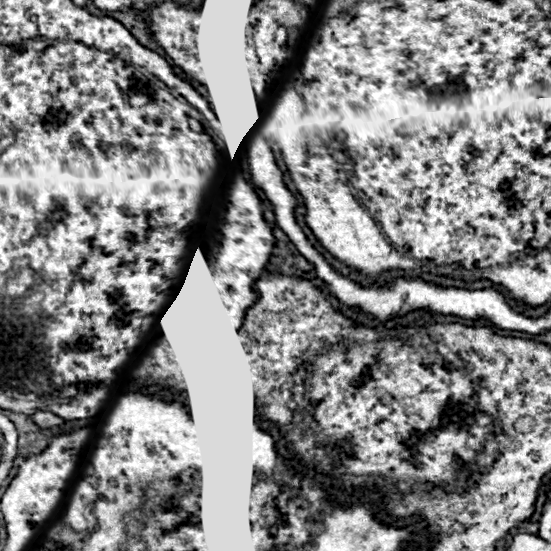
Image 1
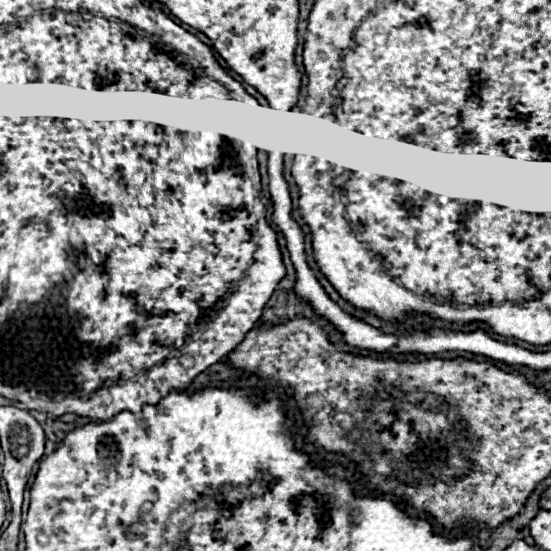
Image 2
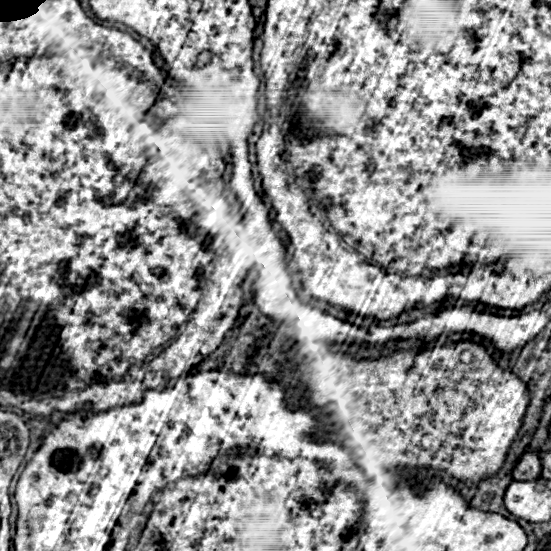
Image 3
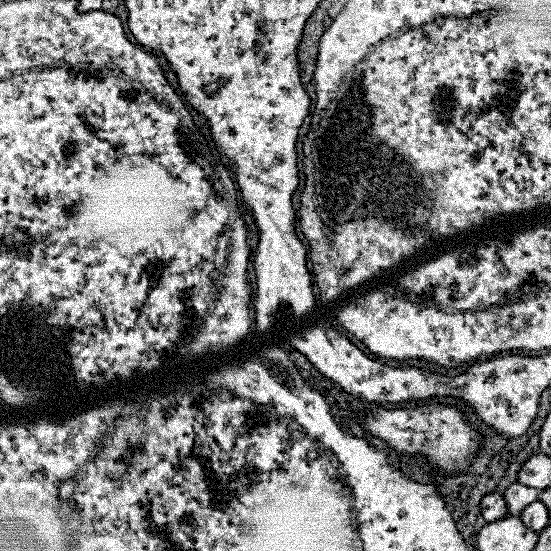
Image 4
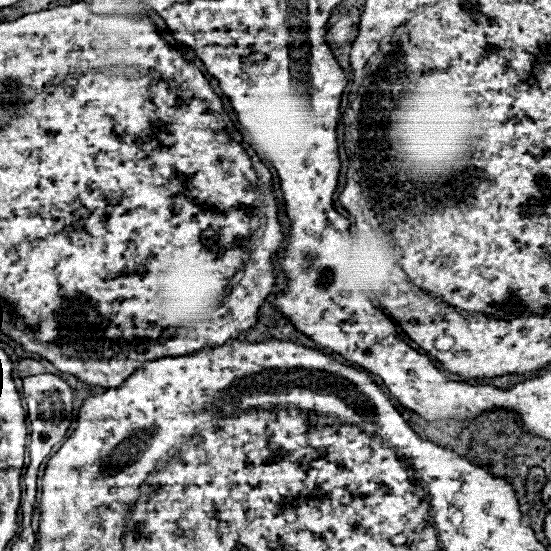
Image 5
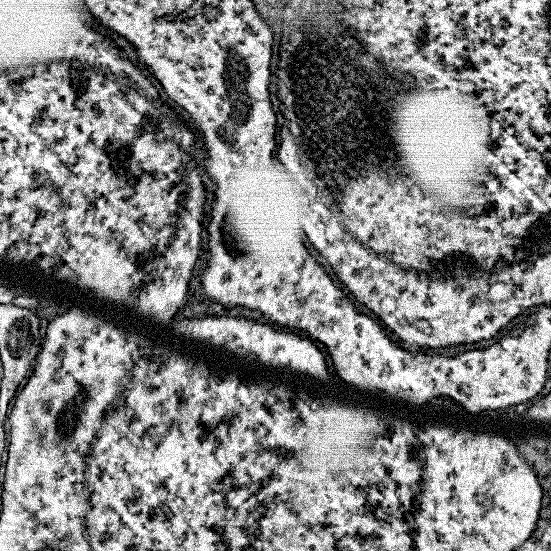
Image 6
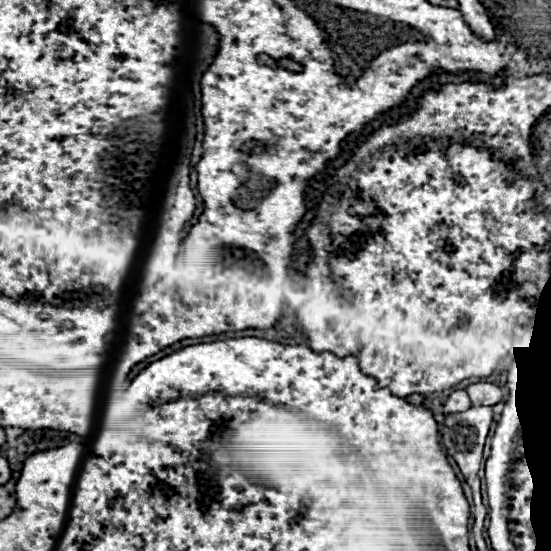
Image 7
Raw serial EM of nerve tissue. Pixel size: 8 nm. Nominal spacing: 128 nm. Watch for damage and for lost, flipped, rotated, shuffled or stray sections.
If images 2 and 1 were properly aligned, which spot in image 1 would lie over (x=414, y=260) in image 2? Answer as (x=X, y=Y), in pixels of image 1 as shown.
(x=417, y=233)

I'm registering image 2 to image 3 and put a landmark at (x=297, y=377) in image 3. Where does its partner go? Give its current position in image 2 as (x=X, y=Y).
(x=316, y=376)

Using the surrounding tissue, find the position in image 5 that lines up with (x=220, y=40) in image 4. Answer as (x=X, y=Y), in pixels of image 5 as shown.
(x=254, y=25)

